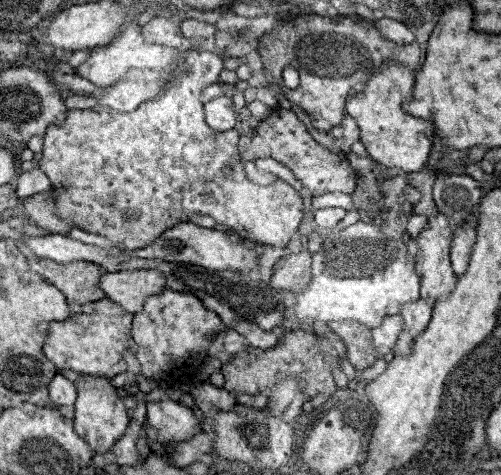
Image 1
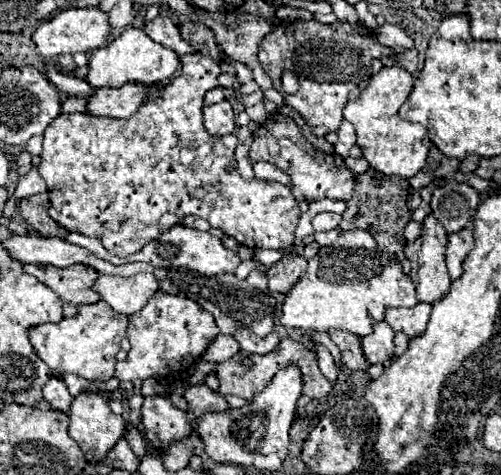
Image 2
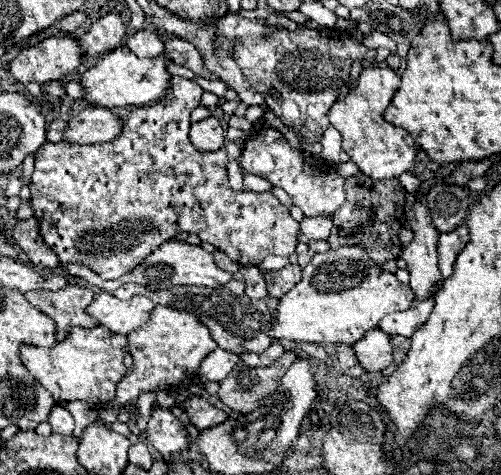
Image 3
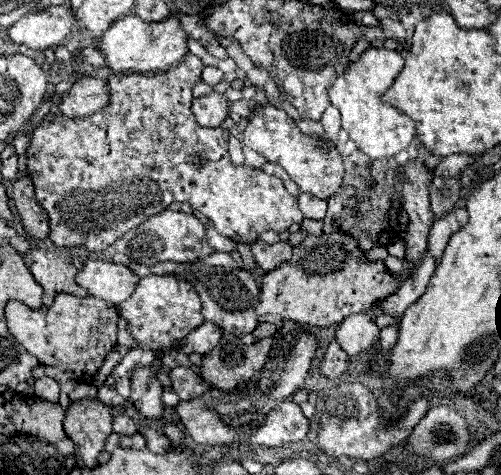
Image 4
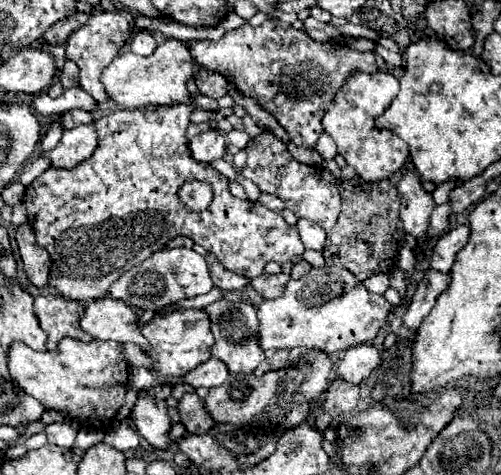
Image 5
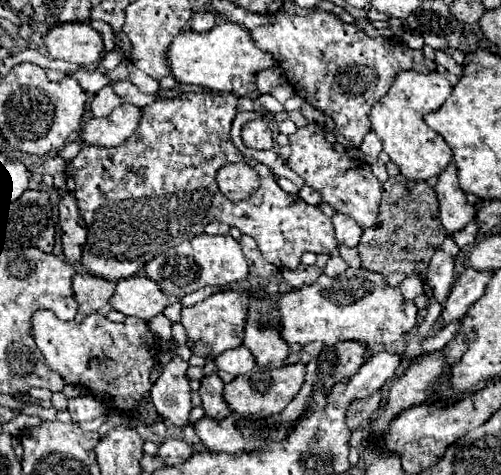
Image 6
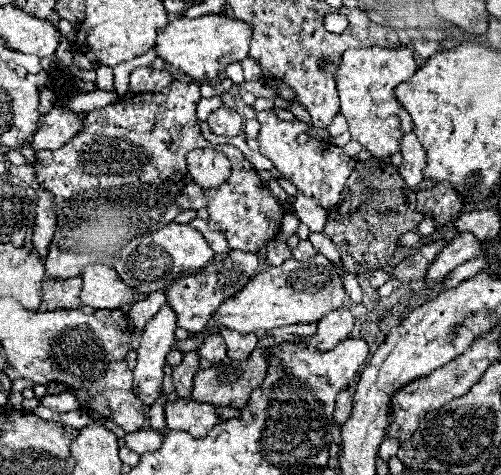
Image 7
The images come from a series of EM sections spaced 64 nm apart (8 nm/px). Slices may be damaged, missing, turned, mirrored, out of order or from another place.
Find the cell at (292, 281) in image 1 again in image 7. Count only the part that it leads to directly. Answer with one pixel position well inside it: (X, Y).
(279, 253)

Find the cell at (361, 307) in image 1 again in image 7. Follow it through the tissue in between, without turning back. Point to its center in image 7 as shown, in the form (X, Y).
(298, 292)

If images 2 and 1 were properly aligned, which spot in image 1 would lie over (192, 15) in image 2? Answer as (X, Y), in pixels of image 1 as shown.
(192, 11)

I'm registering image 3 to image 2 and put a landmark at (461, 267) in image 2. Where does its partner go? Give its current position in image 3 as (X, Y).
(458, 266)

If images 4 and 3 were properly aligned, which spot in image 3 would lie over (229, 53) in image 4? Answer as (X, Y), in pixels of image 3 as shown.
(224, 79)

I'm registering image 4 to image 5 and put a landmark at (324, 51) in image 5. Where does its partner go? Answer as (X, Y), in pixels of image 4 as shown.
(333, 23)

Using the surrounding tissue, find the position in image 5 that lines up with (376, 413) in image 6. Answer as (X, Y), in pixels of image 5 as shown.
(353, 413)

